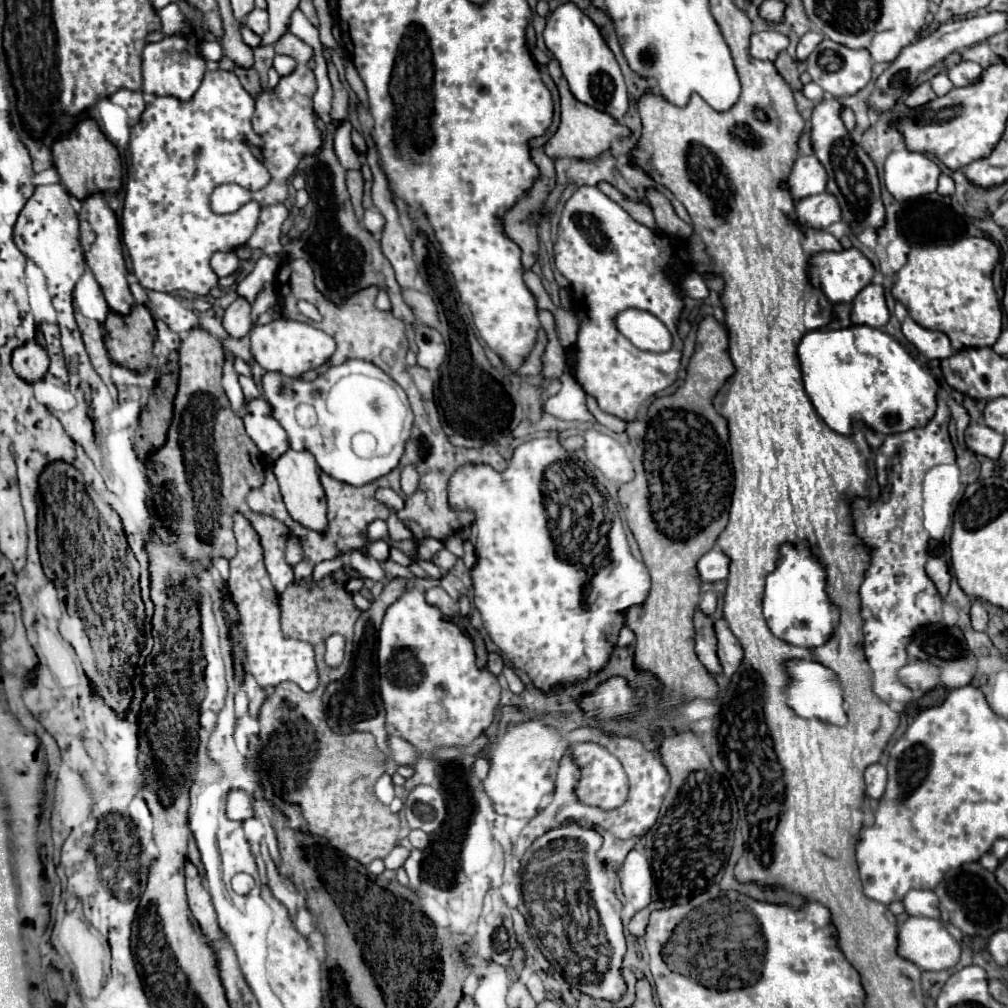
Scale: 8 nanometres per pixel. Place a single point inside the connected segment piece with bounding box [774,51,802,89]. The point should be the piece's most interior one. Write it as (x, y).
(785, 65)

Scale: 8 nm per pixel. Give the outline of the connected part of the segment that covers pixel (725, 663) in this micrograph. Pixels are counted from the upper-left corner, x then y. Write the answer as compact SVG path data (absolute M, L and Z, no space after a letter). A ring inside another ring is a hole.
M718 619L714 623L714 631L718 637L718 659L722 665L722 673L726 677L732 677L732 673L738 669L742 661L742 647L724 619Z

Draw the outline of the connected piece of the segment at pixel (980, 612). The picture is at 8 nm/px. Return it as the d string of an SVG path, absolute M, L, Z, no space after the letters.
M974 601L974 603L972 603L970 619L972 619L972 627L974 627L976 631L986 631L986 627L988 627L988 613L986 613L986 609L982 607L980 601Z

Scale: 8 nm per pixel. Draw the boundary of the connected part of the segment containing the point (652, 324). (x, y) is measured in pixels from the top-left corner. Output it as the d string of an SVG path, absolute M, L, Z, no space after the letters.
M626 309L626 311L618 313L616 327L638 349L664 353L672 347L672 335L666 329L666 325L658 317L654 317L646 311Z

